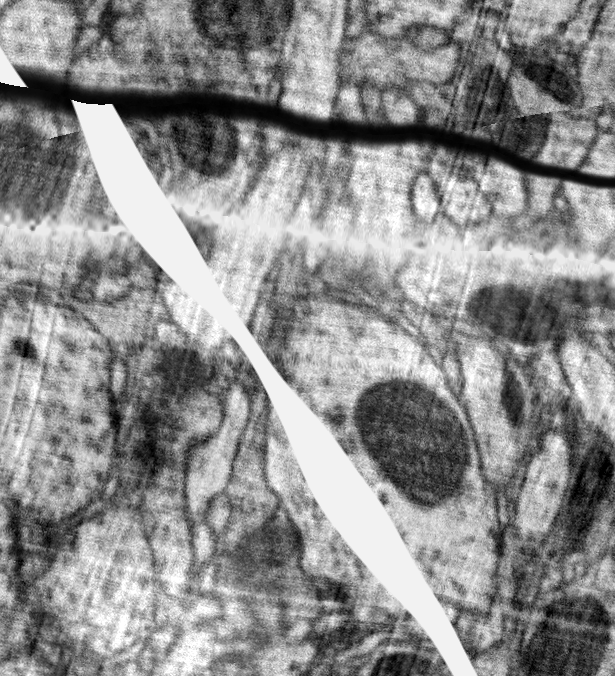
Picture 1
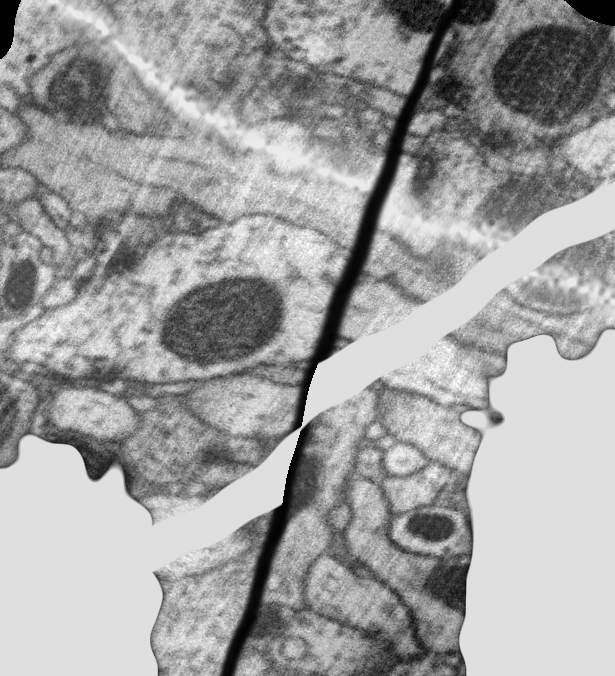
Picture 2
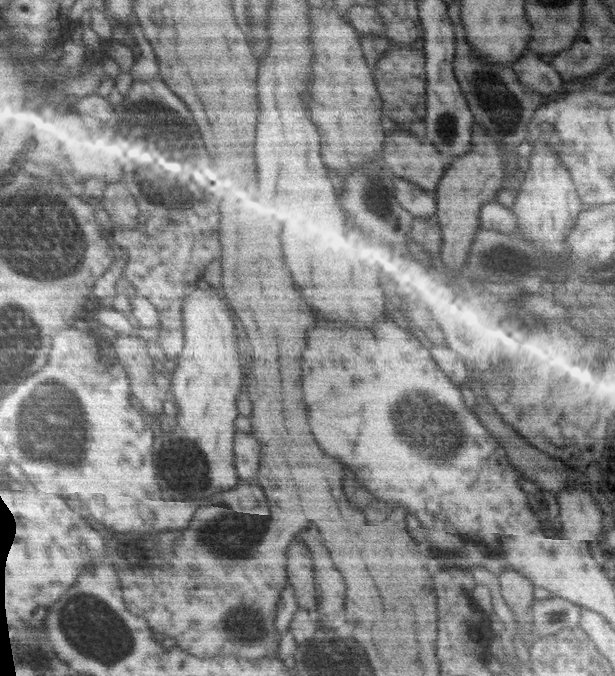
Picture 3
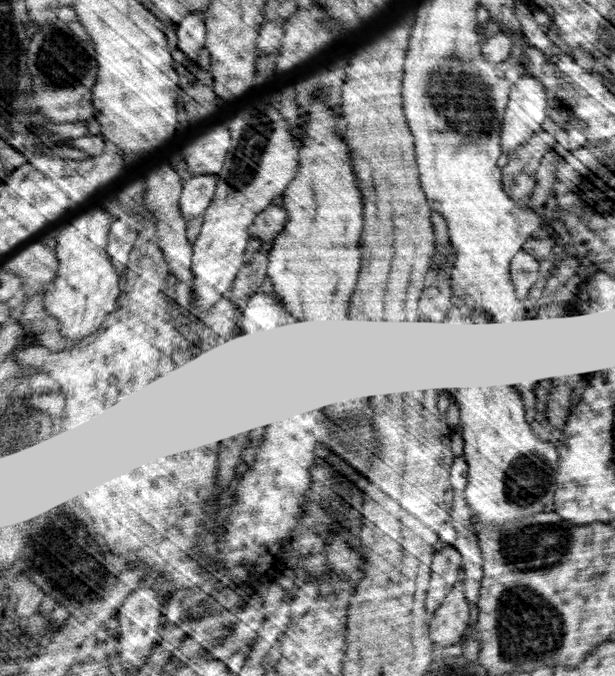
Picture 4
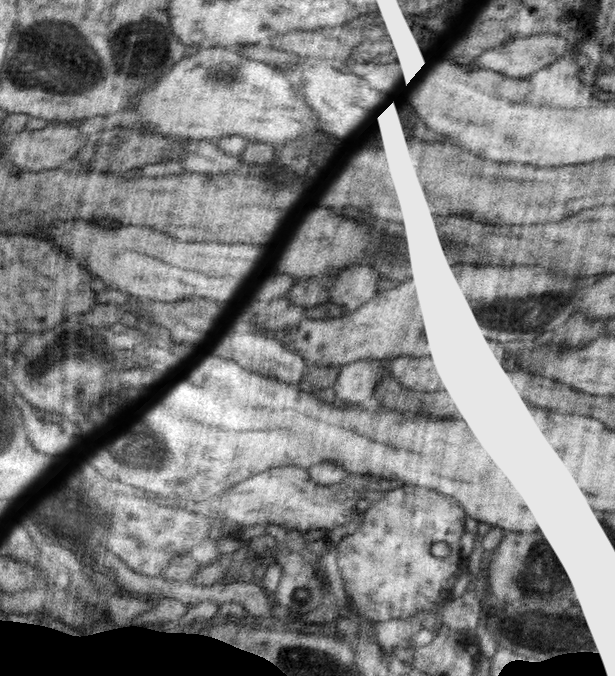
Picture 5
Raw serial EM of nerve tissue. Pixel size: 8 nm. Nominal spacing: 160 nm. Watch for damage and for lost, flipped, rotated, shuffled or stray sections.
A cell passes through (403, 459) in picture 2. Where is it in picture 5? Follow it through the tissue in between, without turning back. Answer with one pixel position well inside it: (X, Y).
(355, 384)

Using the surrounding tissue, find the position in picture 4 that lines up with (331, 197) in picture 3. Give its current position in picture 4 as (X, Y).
(287, 167)

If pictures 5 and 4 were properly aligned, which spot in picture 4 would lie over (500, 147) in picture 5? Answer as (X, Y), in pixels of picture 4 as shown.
(420, 133)

